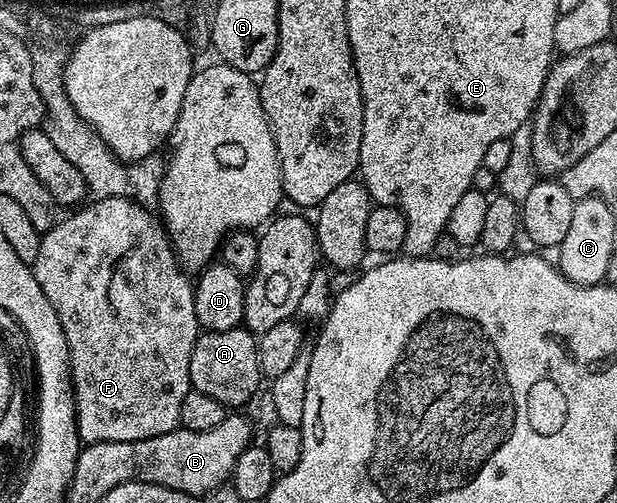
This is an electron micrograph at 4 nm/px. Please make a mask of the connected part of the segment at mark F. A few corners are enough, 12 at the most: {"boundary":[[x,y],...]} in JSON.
{"boundary":[[98,198],[31,267],[77,435],[181,426],[199,333],[164,225]]}

